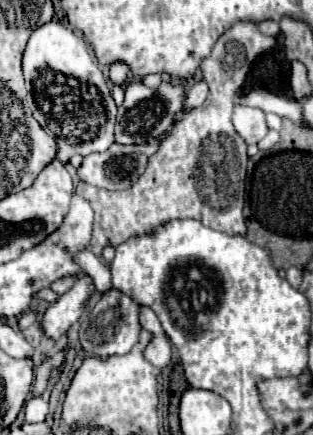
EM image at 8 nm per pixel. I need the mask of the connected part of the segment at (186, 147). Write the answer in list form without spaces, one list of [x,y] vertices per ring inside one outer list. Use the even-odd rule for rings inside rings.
[[[237,21],[217,39],[211,55],[201,61],[203,79],[209,85],[207,101],[201,107],[185,111],[175,121],[137,183],[125,191],[107,191],[89,183],[77,183],[77,193],[85,197],[95,211],[93,237],[87,247],[91,253],[101,255],[107,241],[119,245],[171,219],[197,219],[217,231],[247,233],[243,219],[245,177],[241,171],[241,163],[247,163],[247,143],[231,123],[231,109],[233,97],[239,93],[251,67],[249,51],[267,51],[273,45],[275,39],[261,35],[255,23]]]

